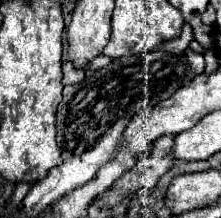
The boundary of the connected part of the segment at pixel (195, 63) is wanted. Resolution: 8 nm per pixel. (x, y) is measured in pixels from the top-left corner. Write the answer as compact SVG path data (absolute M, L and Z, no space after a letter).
M189 49L187 57L188 63L191 66L191 68L195 71L195 73L202 74L205 68L204 56Z

